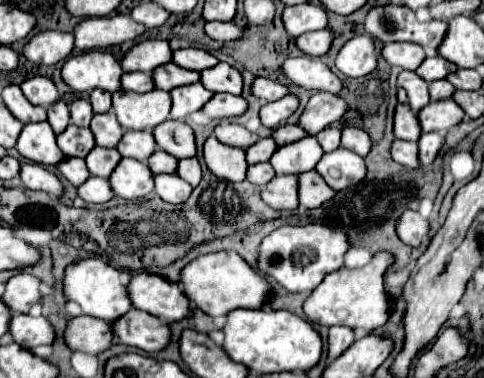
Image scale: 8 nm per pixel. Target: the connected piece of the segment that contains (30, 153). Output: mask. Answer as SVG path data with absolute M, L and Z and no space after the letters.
M48 121L24 125L16 149L20 155L40 165L56 165L64 157L56 145L56 133Z

